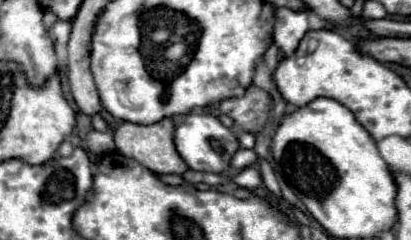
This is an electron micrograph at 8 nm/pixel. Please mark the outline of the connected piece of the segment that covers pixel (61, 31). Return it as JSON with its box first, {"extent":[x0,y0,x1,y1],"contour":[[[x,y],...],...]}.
{"extent":[54,20,71,46],"contour":[[[58,20],[54,24],[54,38],[56,38],[56,46],[66,46],[68,38],[70,38],[71,21]]]}

